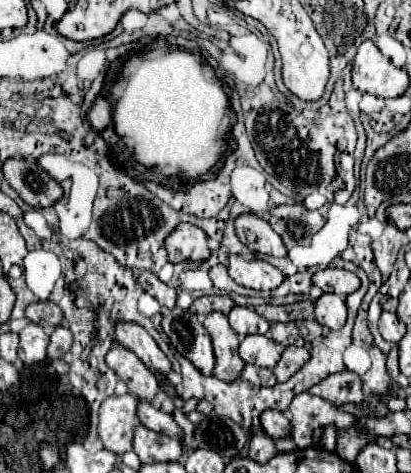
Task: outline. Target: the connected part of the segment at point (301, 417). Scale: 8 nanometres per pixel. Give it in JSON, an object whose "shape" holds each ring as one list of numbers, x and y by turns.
{"shape":[[299,393,293,397,289,405,291,421,293,421,293,443,297,449,313,447,313,431,317,427,335,425,337,429,349,429,349,425,357,423,355,415,343,413,339,407,331,405,329,401,311,395,311,393]]}

